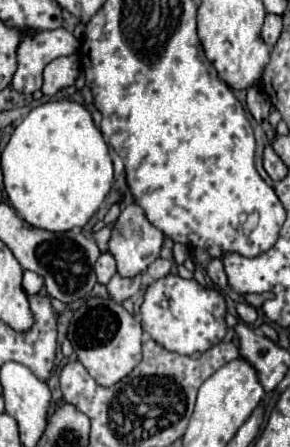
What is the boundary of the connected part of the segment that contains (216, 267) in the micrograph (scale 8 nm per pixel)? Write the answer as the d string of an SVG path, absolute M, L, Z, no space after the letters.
M210 259L208 267L208 277L214 281L216 287L220 289L226 289L226 273L224 273L224 265L222 265L222 259Z

